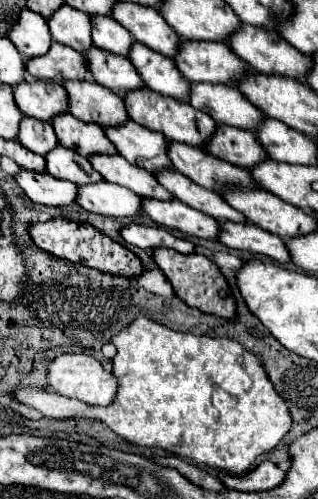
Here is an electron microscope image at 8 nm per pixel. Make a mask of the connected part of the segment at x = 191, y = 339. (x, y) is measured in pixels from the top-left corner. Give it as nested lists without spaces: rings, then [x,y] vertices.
[[[137,316],[131,326],[125,326],[119,334],[115,334],[111,342],[117,348],[117,354],[113,358],[113,372],[107,372],[91,354],[61,354],[49,364],[49,392],[37,388],[21,388],[17,392],[17,400],[39,410],[45,418],[99,418],[115,434],[129,442],[163,448],[197,464],[207,464],[229,474],[249,472],[253,468],[253,462],[261,454],[273,450],[291,428],[289,408],[283,398],[277,396],[261,360],[231,338],[175,332],[149,318]]]

